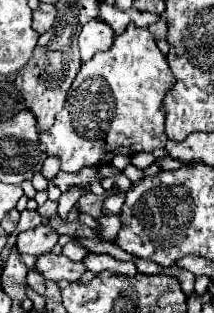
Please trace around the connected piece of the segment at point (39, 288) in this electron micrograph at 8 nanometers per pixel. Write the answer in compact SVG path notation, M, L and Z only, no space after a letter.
M30 269L30 271L28 271L26 281L28 281L28 285L30 285L36 293L40 293L40 295L44 293L44 281L46 281L46 279L44 279L36 269Z

